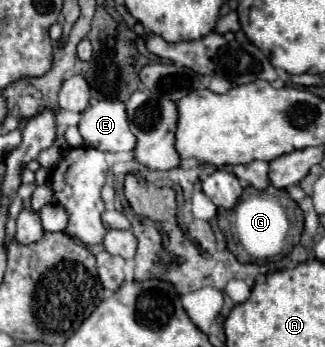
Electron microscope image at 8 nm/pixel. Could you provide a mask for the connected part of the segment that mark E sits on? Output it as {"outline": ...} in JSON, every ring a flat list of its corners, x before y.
{"outline":[[98,101,82,111,78,123,88,147,100,151,132,151,136,137,130,133,126,105,120,101]]}

